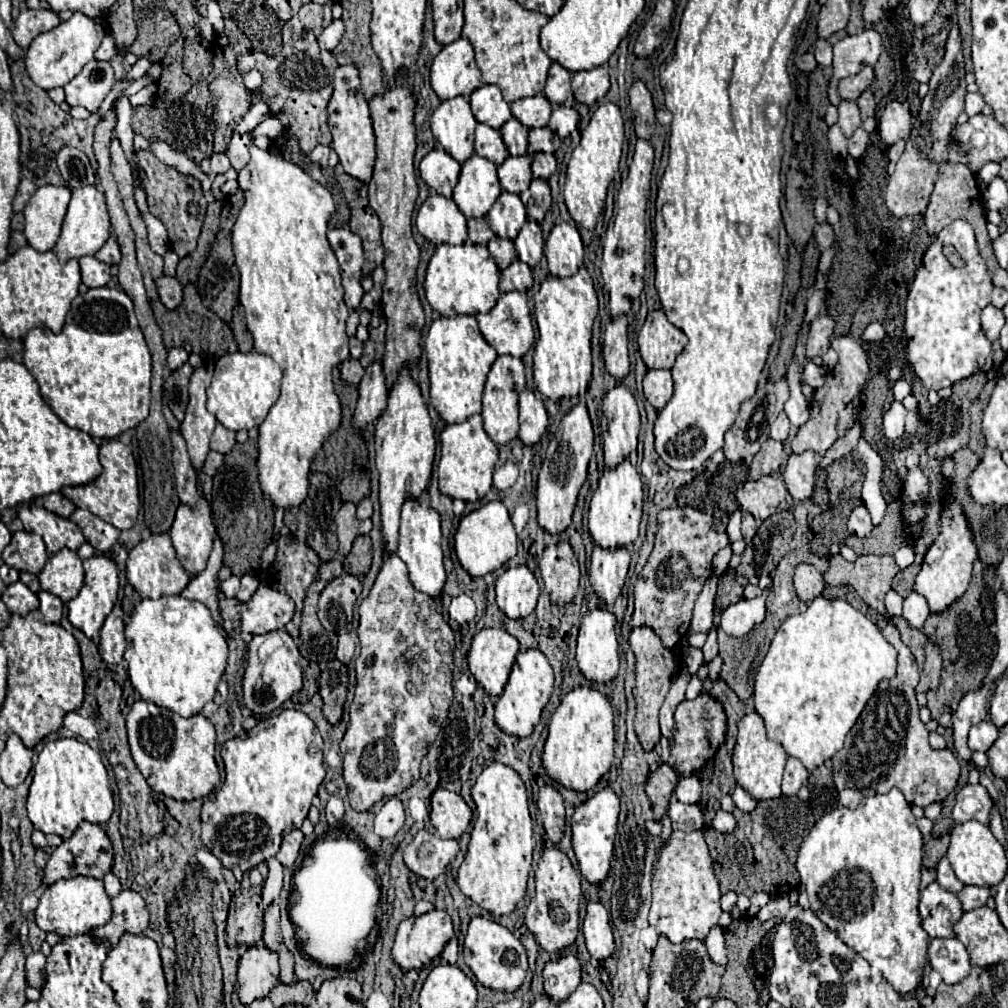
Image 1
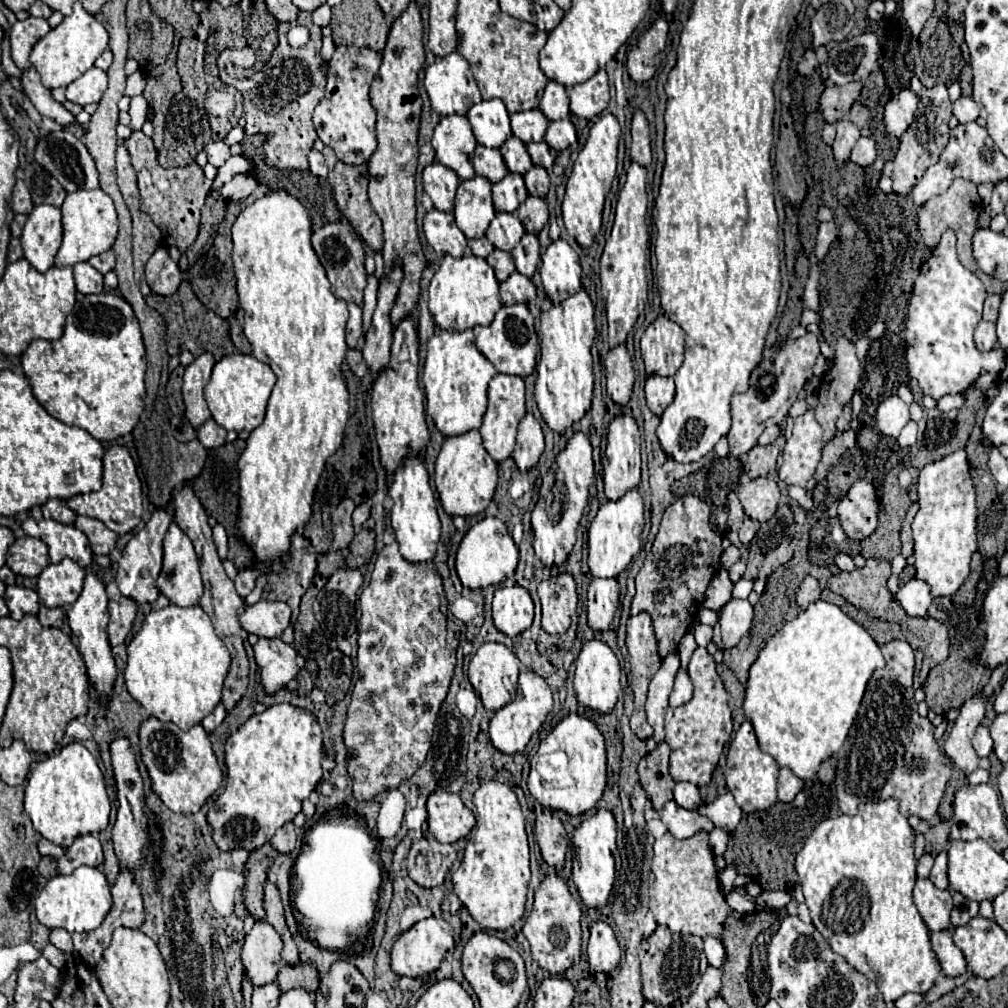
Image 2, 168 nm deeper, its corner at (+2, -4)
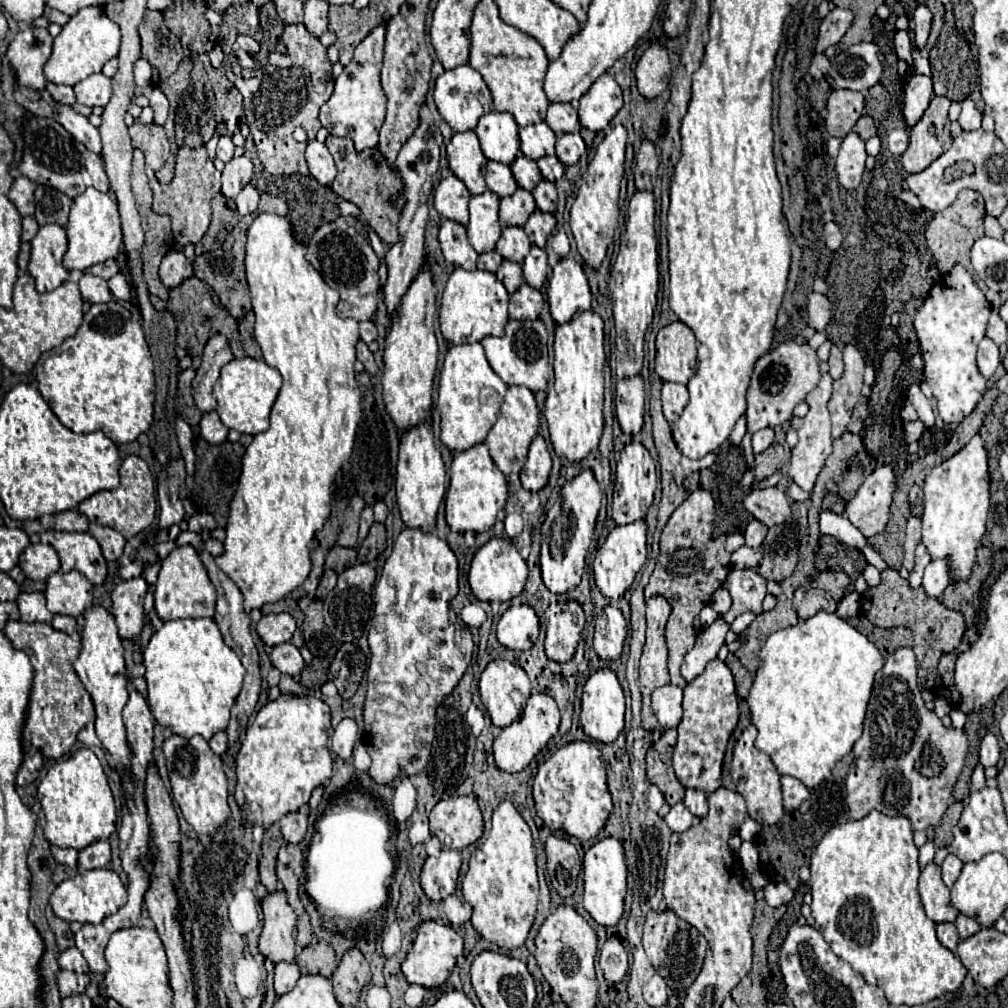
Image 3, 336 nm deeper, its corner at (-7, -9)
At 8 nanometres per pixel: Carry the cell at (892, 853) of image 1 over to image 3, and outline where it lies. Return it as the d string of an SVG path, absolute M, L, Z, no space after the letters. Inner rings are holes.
M870 811L864 819L840 823L822 837L810 857L814 927L840 959L848 961L866 983L878 985L886 993L888 1003L896 1007L928 1003L946 991L956 991L966 977L962 961L936 939L936 923L926 917L918 897L918 877L918 847L912 841L910 819L904 815L888 817L880 811Z

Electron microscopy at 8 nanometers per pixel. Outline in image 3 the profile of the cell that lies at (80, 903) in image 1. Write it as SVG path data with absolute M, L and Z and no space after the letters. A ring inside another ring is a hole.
M92 869L92 871L80 871L76 877L62 881L56 891L50 897L50 907L54 915L66 923L78 921L78 923L90 923L98 925L106 917L114 915L122 905L126 903L126 887L122 885L120 877L112 869Z

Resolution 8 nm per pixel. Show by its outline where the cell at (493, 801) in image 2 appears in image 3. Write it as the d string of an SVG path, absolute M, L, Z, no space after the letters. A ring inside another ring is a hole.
M502 801L494 809L490 835L472 855L470 869L462 881L462 895L472 905L470 921L484 939L502 949L524 945L536 917L538 877L532 831L512 801Z

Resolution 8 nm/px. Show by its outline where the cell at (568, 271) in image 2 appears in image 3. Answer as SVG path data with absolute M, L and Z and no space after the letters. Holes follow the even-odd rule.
M572 257L560 259L552 271L548 285L548 303L554 321L566 323L574 315L590 309L592 293L588 287L588 279L580 263Z

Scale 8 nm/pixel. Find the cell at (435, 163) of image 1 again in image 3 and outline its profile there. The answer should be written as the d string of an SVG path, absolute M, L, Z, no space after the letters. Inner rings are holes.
M456 175L442 177L434 189L436 211L442 217L462 225L468 223L468 199L470 199L470 191Z

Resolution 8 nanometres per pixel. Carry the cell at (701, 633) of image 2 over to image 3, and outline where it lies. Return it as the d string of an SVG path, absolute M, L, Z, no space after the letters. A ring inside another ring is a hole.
M732 569L724 587L732 595L732 607L722 617L726 623L732 623L744 611L762 611L762 599L766 597L766 581L752 569Z

